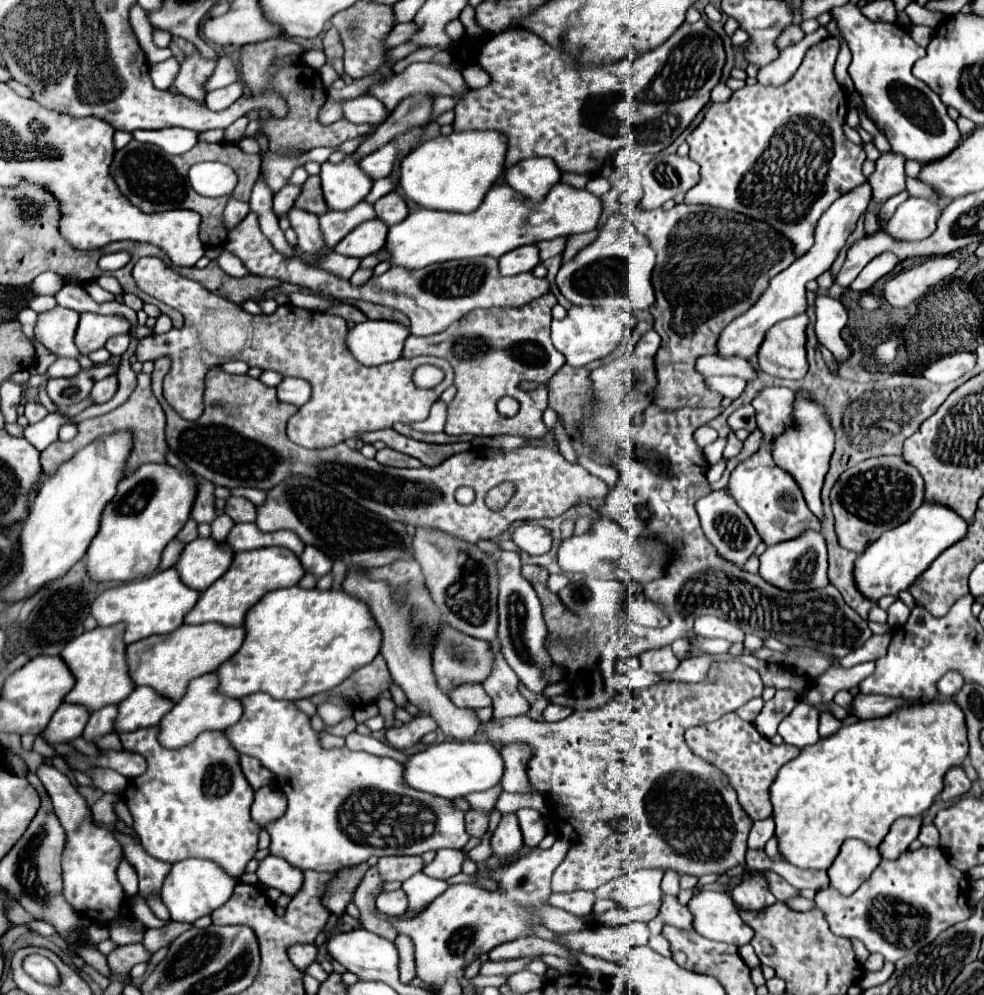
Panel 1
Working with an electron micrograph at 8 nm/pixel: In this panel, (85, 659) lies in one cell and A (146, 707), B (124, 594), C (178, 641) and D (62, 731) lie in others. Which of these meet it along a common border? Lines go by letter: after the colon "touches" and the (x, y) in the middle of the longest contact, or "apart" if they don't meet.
A: touches (126, 696)
B: touches (114, 624)
C: touches (127, 668)
D: touches (78, 705)

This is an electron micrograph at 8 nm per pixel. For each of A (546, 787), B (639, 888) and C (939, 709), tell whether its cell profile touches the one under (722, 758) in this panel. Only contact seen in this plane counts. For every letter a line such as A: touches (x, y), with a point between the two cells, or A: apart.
A: touches (714, 765)
B: apart
C: touches (774, 780)

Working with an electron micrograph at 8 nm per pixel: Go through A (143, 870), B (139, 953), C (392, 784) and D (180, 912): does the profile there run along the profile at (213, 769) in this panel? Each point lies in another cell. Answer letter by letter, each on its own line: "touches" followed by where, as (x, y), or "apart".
A: touches (152, 855)
B: apart
C: touches (230, 743)
D: touches (209, 860)

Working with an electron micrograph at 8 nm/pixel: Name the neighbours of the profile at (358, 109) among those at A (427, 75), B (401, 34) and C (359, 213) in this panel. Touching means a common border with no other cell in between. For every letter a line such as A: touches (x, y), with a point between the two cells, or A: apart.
A: touches (380, 101)
B: apart
C: apart

